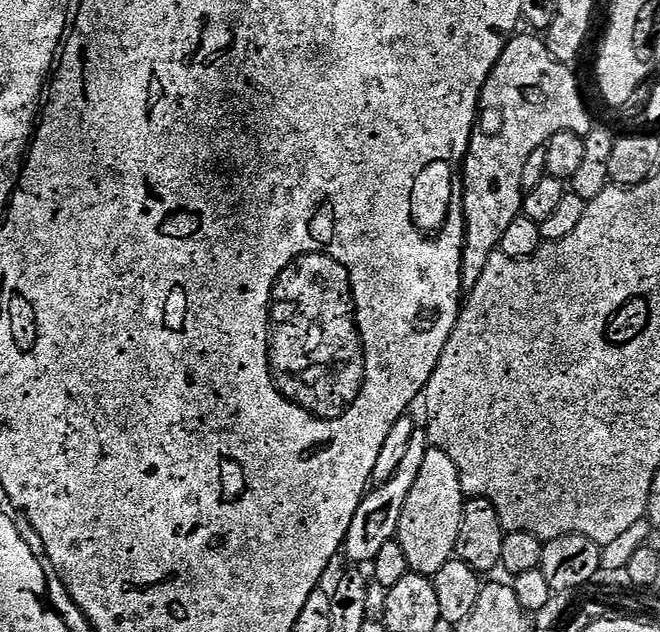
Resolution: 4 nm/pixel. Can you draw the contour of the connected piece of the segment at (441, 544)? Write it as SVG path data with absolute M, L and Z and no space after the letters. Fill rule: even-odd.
M429 447L422 468L418 470L417 480L405 500L405 508L401 512L398 543L408 559L409 569L415 575L434 578L446 562L453 559L458 542L459 527L462 526L462 514L466 503L466 495L460 481L459 468L441 449Z

